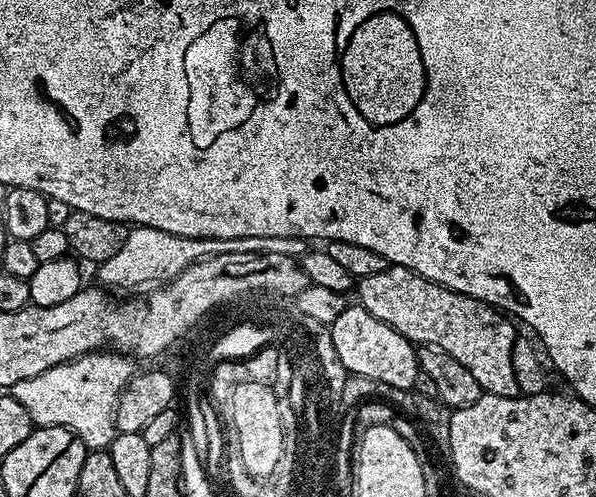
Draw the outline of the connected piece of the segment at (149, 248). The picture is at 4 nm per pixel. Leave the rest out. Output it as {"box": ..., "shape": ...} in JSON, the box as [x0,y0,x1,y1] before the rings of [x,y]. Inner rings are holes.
{"box":[96,226,307,290],"shape":[[[134,226],[130,228],[128,238],[124,240],[124,246],[120,246],[120,250],[116,250],[116,254],[108,258],[108,262],[97,265],[96,272],[99,280],[97,283],[106,290],[118,290],[114,288],[138,290],[151,282],[172,280],[187,266],[207,256],[229,252],[259,252],[260,254],[288,254],[301,258],[307,251],[307,241],[301,236],[245,236],[235,240],[193,240],[168,234],[164,230]],[[149,280],[154,281],[149,282]],[[141,284],[146,285],[141,286]]]}

